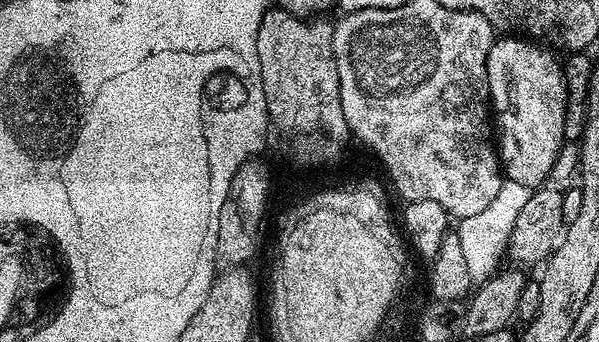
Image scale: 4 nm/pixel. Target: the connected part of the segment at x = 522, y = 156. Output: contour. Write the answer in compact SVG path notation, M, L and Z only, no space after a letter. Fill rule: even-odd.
M515 34L496 39L489 50L487 77L493 109L493 120L497 128L497 151L506 179L521 182L521 186L536 189L548 183L553 166L565 143L563 127L567 109L567 83L563 77L563 64L550 47Z

